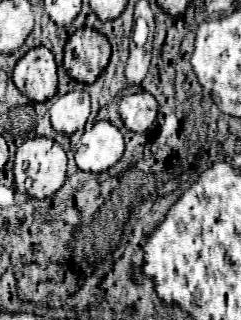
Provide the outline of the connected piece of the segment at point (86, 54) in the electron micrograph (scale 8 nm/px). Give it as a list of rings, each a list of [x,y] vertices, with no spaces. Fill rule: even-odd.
[[[80,27],[64,45],[64,69],[80,83],[92,83],[110,59],[108,39],[90,27]]]

